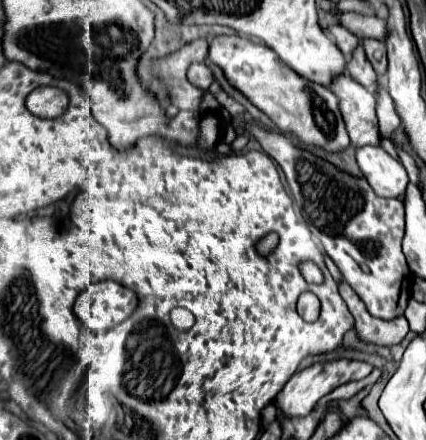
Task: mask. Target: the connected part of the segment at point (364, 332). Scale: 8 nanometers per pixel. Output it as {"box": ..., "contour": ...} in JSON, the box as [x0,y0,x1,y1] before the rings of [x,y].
{"box":[339,283,409,347],"contour":[[[347,283],[339,285],[339,293],[345,299],[351,315],[355,317],[355,333],[361,341],[381,345],[381,347],[393,347],[393,345],[401,343],[405,339],[405,335],[409,333],[409,323],[403,315],[397,319],[391,319],[391,321],[371,317],[367,313],[365,305],[361,303],[361,299],[357,297],[357,293]]]}

